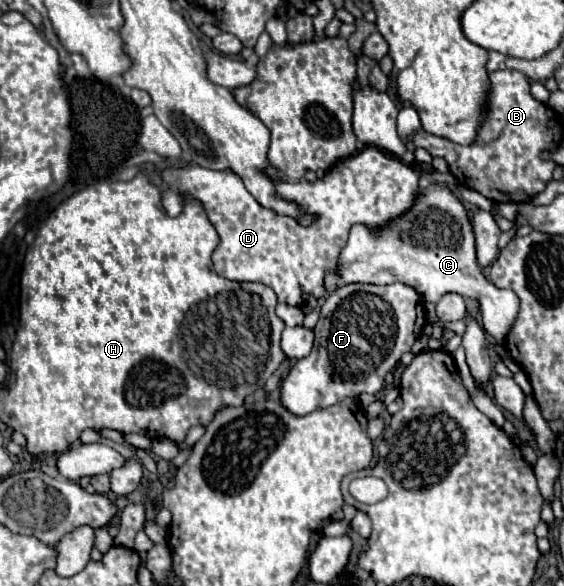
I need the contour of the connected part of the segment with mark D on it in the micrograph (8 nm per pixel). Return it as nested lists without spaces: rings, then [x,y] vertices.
[[[367,146],[361,152],[357,152],[355,156],[341,160],[339,164],[335,164],[321,180],[317,180],[315,184],[309,182],[281,182],[277,180],[277,192],[289,200],[295,200],[297,204],[301,204],[307,212],[317,214],[319,220],[313,222],[311,226],[301,226],[297,224],[297,220],[289,218],[289,216],[279,216],[273,210],[265,210],[245,188],[243,180],[231,172],[231,170],[223,170],[223,172],[215,172],[215,170],[205,170],[201,166],[191,164],[189,168],[167,168],[163,172],[163,180],[165,180],[165,192],[163,192],[163,206],[167,210],[167,214],[175,216],[181,212],[181,200],[183,196],[191,196],[195,200],[199,200],[205,206],[205,212],[211,220],[211,224],[217,228],[221,242],[213,252],[213,264],[215,264],[215,272],[227,280],[237,280],[237,282],[261,282],[269,288],[275,290],[279,302],[289,304],[289,306],[299,306],[303,302],[305,296],[313,294],[317,298],[325,298],[325,290],[323,290],[323,276],[329,270],[335,270],[337,266],[337,258],[341,248],[347,242],[347,234],[351,230],[353,224],[367,224],[371,228],[379,228],[383,224],[387,224],[391,218],[403,214],[405,210],[409,210],[415,202],[417,196],[417,174],[403,164],[401,160],[381,152],[379,148]]]

